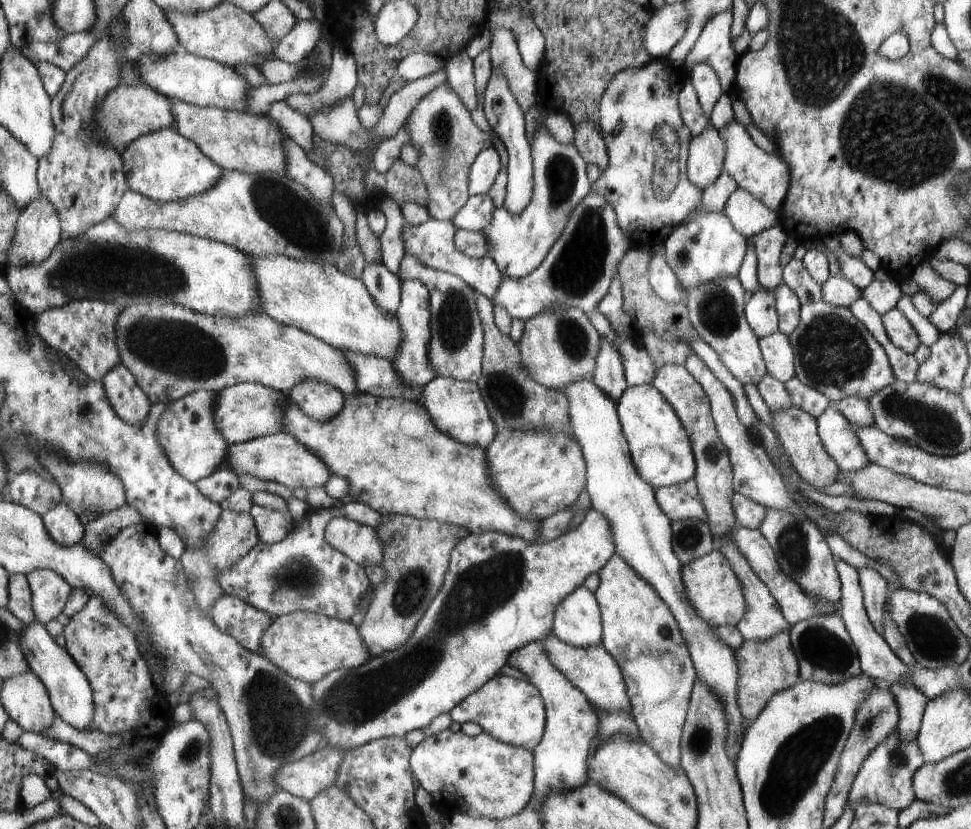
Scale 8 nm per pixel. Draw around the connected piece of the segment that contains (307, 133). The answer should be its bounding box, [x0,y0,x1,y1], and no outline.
[266,101,313,152]

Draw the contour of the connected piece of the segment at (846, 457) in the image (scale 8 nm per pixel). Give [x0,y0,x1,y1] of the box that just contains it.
[816,404,870,473]

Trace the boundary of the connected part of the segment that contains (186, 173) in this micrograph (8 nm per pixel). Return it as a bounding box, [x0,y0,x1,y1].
[120,127,224,202]

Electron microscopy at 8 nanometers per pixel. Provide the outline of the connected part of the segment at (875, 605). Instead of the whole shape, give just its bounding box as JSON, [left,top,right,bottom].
[857,568,890,636]

